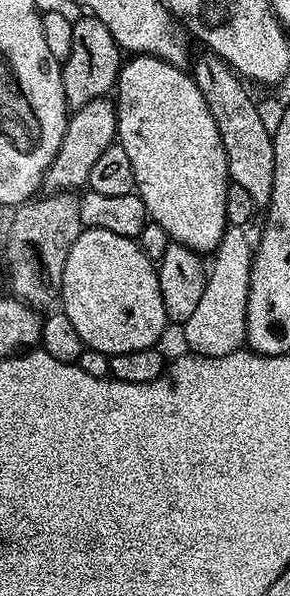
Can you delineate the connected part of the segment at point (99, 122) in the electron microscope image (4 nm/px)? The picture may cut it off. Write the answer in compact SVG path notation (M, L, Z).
M110 97L98 98L78 107L68 117L61 148L57 148L57 156L53 156L53 164L43 178L43 186L51 192L75 192L86 187L93 164L97 164L105 148L116 145L118 132L119 115Z

